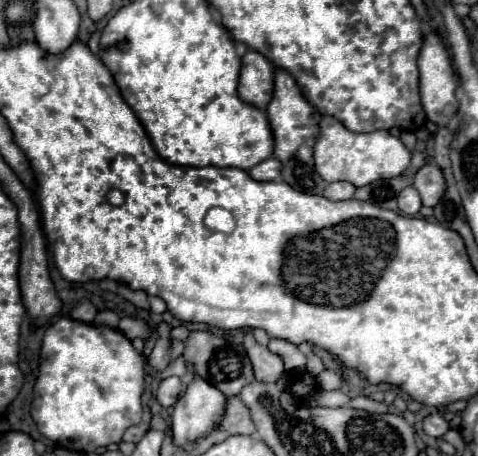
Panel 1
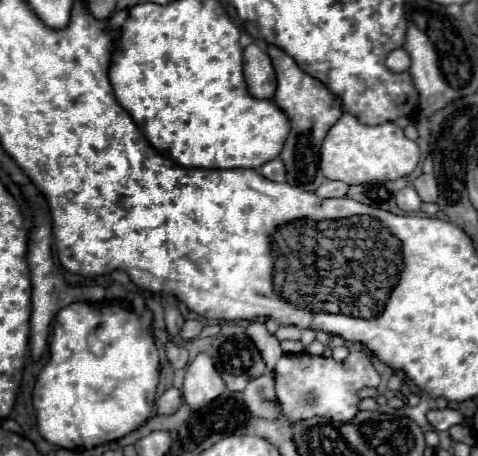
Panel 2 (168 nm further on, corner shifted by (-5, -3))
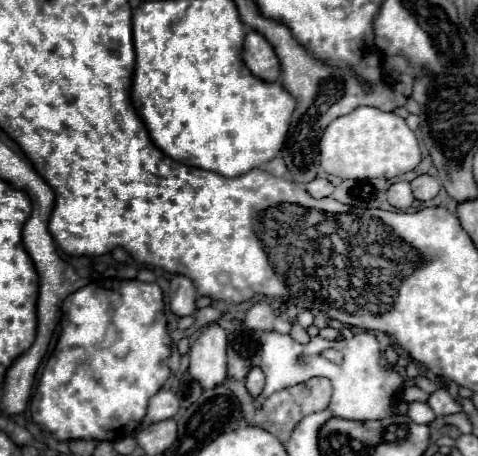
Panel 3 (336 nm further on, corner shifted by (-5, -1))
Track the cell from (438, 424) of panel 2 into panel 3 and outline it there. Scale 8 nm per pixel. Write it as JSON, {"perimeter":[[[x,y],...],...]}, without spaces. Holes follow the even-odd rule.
{"perimeter":[[[440,388],[440,390],[436,390],[434,394],[430,394],[428,404],[432,406],[432,410],[434,410],[438,416],[442,416],[442,414],[456,414],[456,412],[462,410],[462,406],[456,404],[456,400],[448,394],[446,388]]]}

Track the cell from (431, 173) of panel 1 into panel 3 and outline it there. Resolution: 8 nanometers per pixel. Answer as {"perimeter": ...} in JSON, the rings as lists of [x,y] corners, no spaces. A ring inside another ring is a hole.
{"perimeter":[[[418,176],[410,182],[410,186],[412,186],[412,192],[414,192],[414,198],[420,200],[420,202],[422,200],[432,200],[442,188],[440,180],[432,178],[432,176]]]}

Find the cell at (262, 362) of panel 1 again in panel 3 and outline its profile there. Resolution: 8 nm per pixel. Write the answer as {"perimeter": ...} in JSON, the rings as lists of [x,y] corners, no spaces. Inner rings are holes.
{"perimeter":[[[264,300],[252,304],[252,308],[246,312],[244,326],[252,328],[252,330],[260,330],[260,332],[266,332],[266,330],[290,332],[290,328],[292,328],[292,324],[286,318],[276,316],[274,310],[272,310],[272,306],[266,304]]]}

